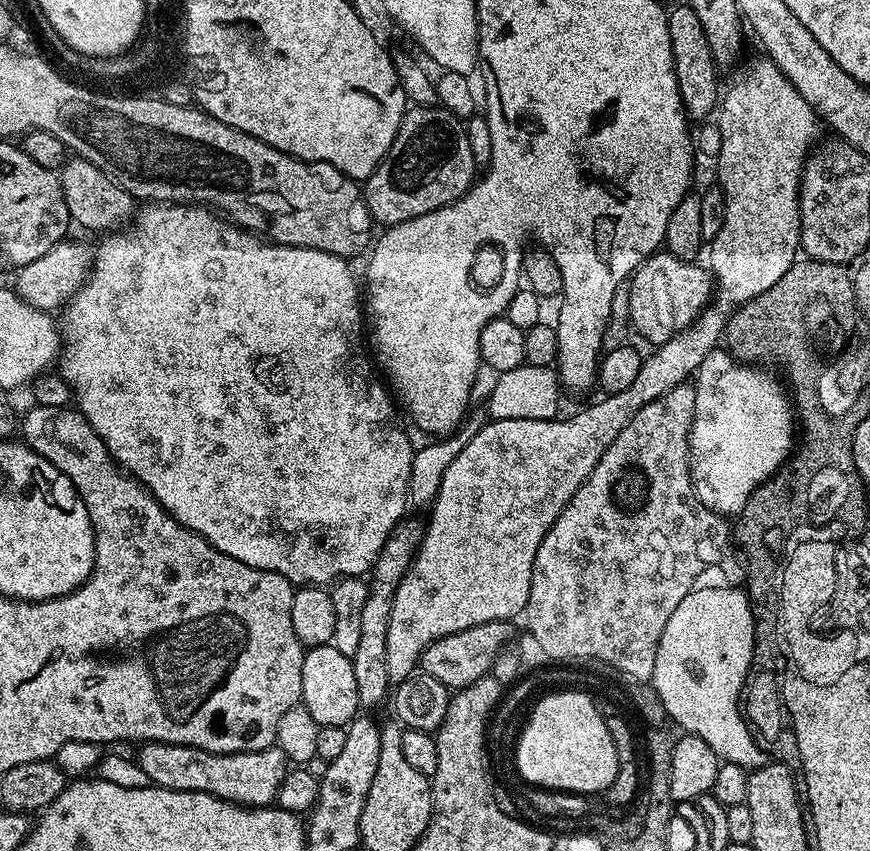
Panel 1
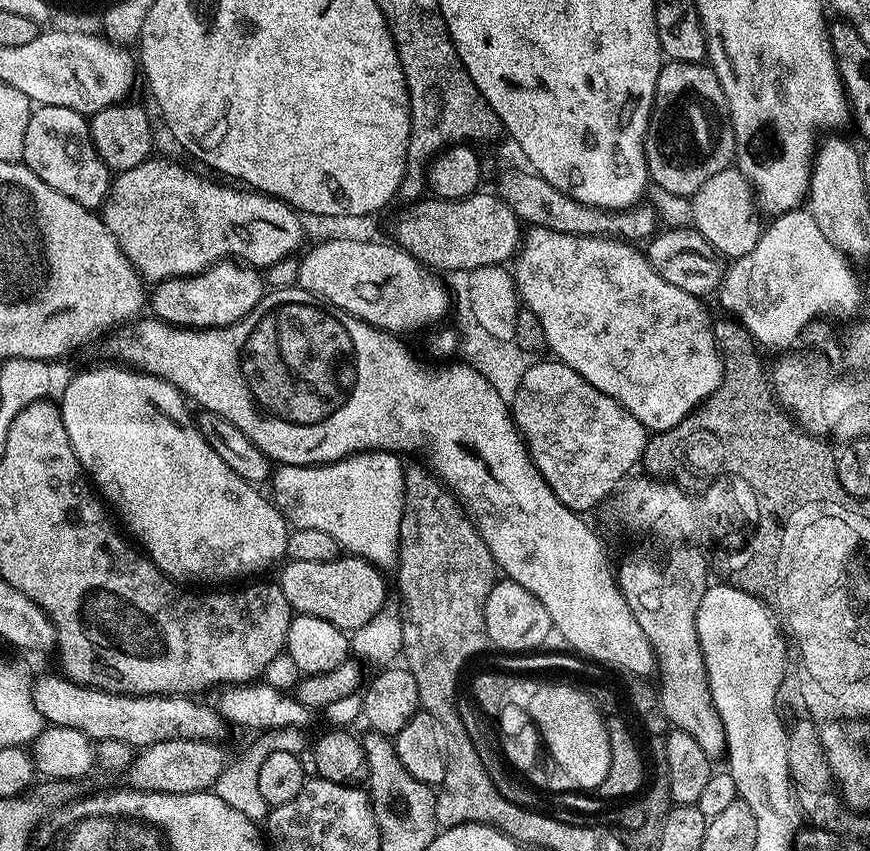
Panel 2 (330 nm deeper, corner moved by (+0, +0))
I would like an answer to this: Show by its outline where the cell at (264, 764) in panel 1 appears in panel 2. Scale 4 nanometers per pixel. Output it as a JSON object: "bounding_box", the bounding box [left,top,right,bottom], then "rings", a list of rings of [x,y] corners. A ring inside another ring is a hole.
{"bounding_box":[31,675,226,750],"rings":[[[59,675],[40,676],[31,685],[32,697],[49,725],[69,728],[86,734],[93,742],[113,740],[129,744],[133,750],[143,750],[158,742],[217,739],[226,721],[215,707],[199,704],[199,699],[187,696],[123,696],[120,692],[103,692],[101,688],[86,688]]]}

